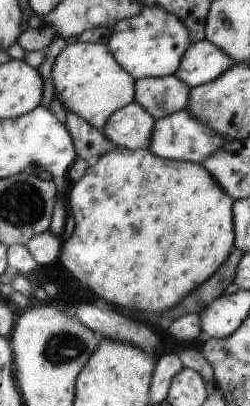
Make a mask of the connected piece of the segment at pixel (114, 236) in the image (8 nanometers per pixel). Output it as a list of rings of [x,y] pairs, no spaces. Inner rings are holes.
[[[116,146],[94,161],[85,176],[69,187],[67,198],[69,211],[75,220],[75,228],[72,236],[63,242],[59,265],[68,270],[86,288],[91,288],[97,296],[117,306],[133,306],[137,310],[155,310],[155,308],[169,308],[177,304],[193,288],[203,284],[223,264],[234,247],[234,200],[223,192],[210,172],[207,172],[207,169],[199,163],[164,159],[155,156],[155,153],[147,149],[129,150]]]

